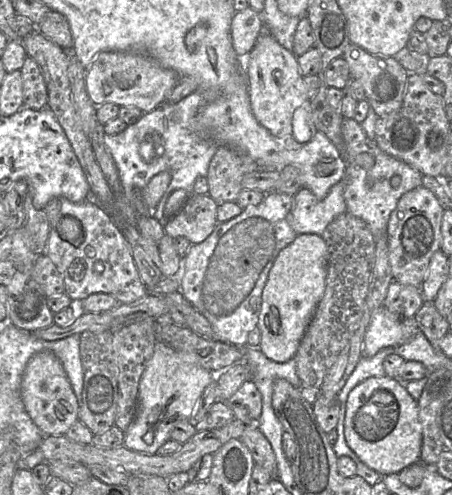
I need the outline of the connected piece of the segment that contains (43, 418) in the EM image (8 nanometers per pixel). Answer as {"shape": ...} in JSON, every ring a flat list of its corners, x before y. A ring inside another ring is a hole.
{"shape":[[51,351,39,352,28,361,22,376,21,397,30,418,45,435,65,435,79,420,76,395,61,361]]}

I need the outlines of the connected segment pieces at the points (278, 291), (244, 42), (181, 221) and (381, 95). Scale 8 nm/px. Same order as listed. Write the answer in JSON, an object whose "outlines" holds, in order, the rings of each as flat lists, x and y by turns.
{"outlines":[[[299,234,294,241,283,248,276,257,268,274,262,292,261,309,257,327,260,330,259,349,270,360,284,363,292,359,314,316,324,290,327,275,327,247,322,236,316,234]],[[252,8,236,11,231,22,231,40,240,58,245,58,250,53,263,28,261,15]],[[192,194,180,211,164,222,164,233,173,239,184,237,191,244,201,243,218,223,217,207,208,194]],[[350,43,343,56,348,63,351,79,359,81,364,89,366,100,379,117,398,110,406,91,408,72,394,56,375,56,363,48]]]}

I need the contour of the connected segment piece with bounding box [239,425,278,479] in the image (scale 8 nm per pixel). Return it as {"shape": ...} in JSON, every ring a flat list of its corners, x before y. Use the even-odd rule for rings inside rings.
{"shape":[[247,425,239,440,248,448,255,464,263,467,271,479,278,478,275,454,257,425]]}

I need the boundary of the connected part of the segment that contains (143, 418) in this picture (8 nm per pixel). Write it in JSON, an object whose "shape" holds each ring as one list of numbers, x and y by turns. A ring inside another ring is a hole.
{"shape":[[157,341,139,381,136,415,125,432,123,445,136,452,156,454,170,439,175,423,190,418,202,392,211,382,209,370,185,361,174,349]]}

